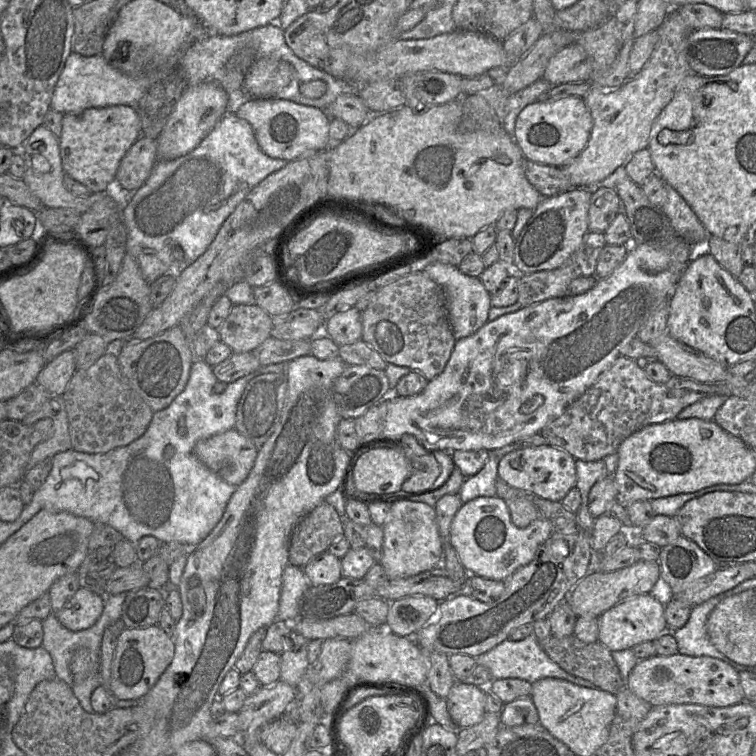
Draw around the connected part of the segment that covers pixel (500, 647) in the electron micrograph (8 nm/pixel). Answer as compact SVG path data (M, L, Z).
M533 632L528 637L520 641L506 639L491 650L479 655L475 659L477 665L482 665L488 668L493 680L518 678L533 684L539 679L550 677L563 679L581 687L591 689L596 688L590 681L569 674L556 662L551 660L541 648L539 641Z

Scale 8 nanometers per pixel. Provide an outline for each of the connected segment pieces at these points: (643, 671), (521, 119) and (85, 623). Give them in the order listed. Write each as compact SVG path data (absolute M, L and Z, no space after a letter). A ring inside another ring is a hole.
M679 652L639 660L630 672L625 688L652 706L696 704L727 707L744 701L737 670L710 656L688 656Z
M570 96L552 101L537 100L518 115L514 140L524 157L536 163L564 167L585 149L593 128L593 119L585 99Z
M80 587L76 591L76 593L72 596L72 598L65 603L65 605L61 610L57 611L56 613L52 613L51 611L51 614L54 614L55 617L65 628L71 631L79 631L93 626L101 616L103 609L104 609L104 600L101 596L97 595L96 593L90 590Z

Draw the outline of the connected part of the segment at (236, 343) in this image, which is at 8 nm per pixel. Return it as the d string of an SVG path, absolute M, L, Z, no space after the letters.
M236 304L216 330L233 353L251 352L271 336L272 316L256 304Z

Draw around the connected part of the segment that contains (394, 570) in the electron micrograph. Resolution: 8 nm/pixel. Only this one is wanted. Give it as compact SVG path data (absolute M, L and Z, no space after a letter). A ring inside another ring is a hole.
M403 500L390 503L388 519L382 526L384 540L380 564L388 579L418 575L443 562L444 540L436 522L435 508L422 502Z

